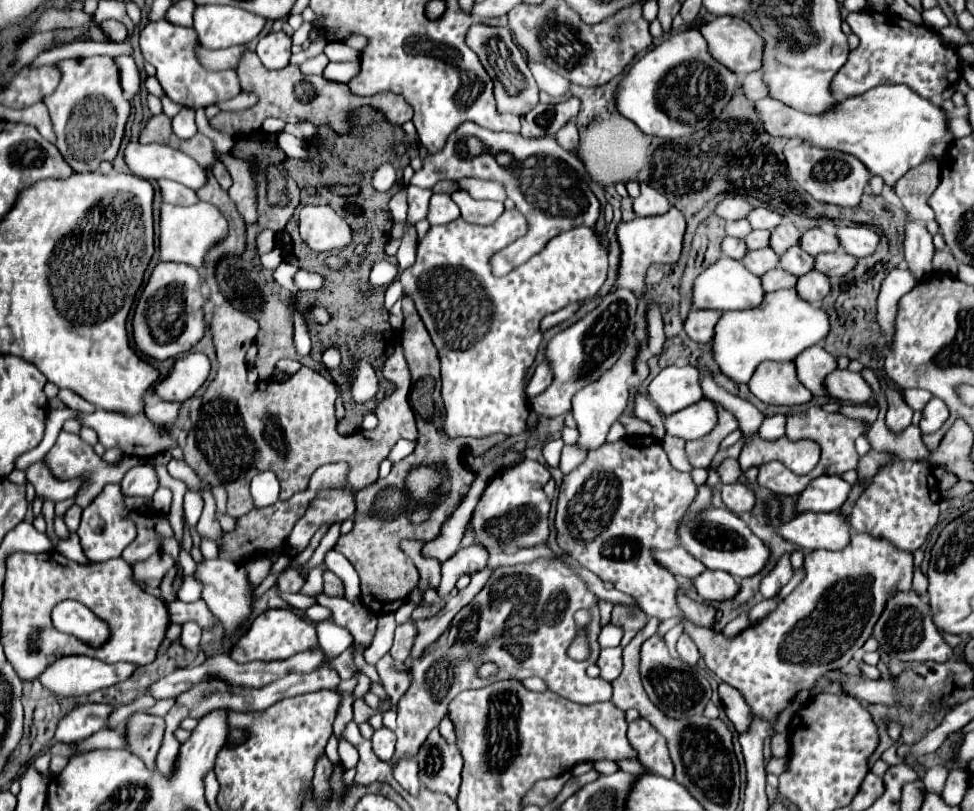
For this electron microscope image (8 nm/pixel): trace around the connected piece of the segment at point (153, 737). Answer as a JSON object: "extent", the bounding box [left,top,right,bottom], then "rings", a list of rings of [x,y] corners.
{"extent":[123,711,165,767],"rings":[[[143,711],[133,713],[123,725],[127,749],[133,755],[139,755],[139,759],[143,759],[147,767],[155,767],[155,759],[163,741],[163,731],[165,731],[163,717],[155,717]]]}

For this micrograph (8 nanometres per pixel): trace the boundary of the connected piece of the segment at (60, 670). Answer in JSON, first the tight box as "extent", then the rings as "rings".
{"extent":[35,655,135,697],"rings":[[[65,655],[63,659],[57,659],[55,663],[51,663],[51,667],[47,667],[47,671],[43,671],[43,675],[39,675],[35,681],[41,683],[47,691],[51,691],[57,697],[81,697],[81,695],[89,695],[99,689],[107,689],[115,683],[121,683],[133,671],[135,671],[135,665],[131,665],[131,663],[109,665],[99,659],[91,659],[91,657],[83,657],[83,655]]]}

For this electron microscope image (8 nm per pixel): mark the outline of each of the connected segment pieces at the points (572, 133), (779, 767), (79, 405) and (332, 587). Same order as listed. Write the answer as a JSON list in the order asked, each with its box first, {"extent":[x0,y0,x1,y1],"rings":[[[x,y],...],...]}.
[{"extent":[555,123,577,151],"rings":[[[569,123],[567,127],[563,127],[563,129],[557,133],[555,139],[557,139],[559,145],[561,145],[563,149],[567,149],[567,151],[577,149],[577,129],[575,129],[575,125]]]},{"extent":[765,753,789,775],"rings":[[[789,753],[783,755],[783,759],[771,757],[771,759],[767,761],[767,765],[765,765],[765,771],[767,771],[767,773],[773,773],[773,775],[781,775],[783,771],[787,771],[787,763],[789,763]]]},{"extent":[59,389,93,413],"rings":[[[61,389],[61,391],[59,391],[59,399],[61,399],[69,409],[77,409],[77,411],[85,411],[85,413],[91,413],[91,411],[93,411],[93,407],[91,407],[87,401],[83,401],[77,393],[73,393],[73,391],[69,391],[69,389]]]},{"extent":[323,573,345,597],"rings":[[[323,573],[323,581],[325,581],[325,593],[329,597],[343,597],[345,595],[343,581],[335,573]]]}]

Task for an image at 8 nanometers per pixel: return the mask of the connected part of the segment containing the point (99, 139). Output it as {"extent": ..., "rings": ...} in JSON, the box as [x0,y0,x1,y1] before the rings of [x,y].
{"extent":[43,57,131,171],"rings":[[[87,57],[79,61],[67,59],[57,63],[57,67],[63,75],[61,83],[43,99],[57,137],[55,147],[73,171],[97,171],[103,161],[115,159],[131,111],[131,105],[123,97],[119,85],[119,71],[111,57]]]}

